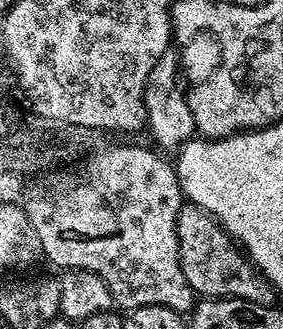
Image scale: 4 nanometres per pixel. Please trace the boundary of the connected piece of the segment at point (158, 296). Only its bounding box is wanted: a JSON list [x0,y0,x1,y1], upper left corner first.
[28,143,196,313]

